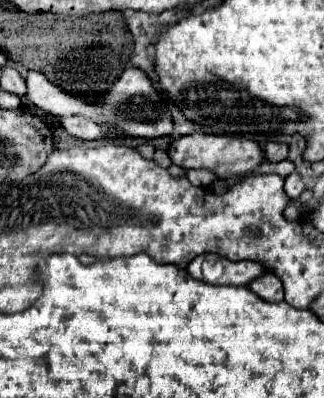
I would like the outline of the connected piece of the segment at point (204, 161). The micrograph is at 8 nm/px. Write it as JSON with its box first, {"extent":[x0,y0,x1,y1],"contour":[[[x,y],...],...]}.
{"extent":[169,133,263,179],"contour":[[[193,133],[177,139],[169,147],[169,157],[173,159],[175,165],[183,169],[209,169],[213,171],[219,179],[227,177],[243,177],[251,171],[255,171],[263,161],[263,149],[259,147],[257,141],[241,139],[241,137],[221,137],[221,135],[203,135],[203,133]]]}

